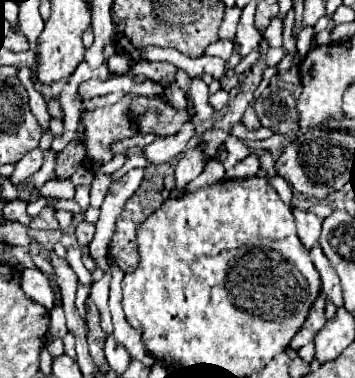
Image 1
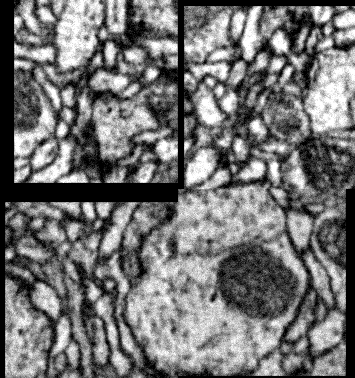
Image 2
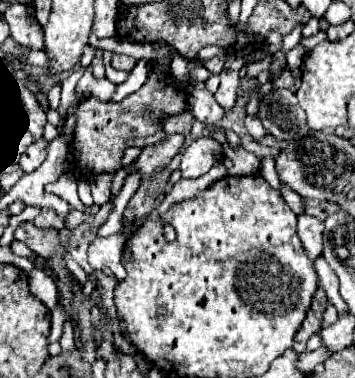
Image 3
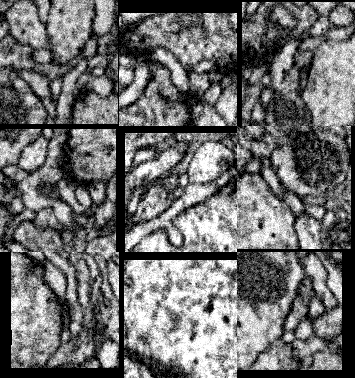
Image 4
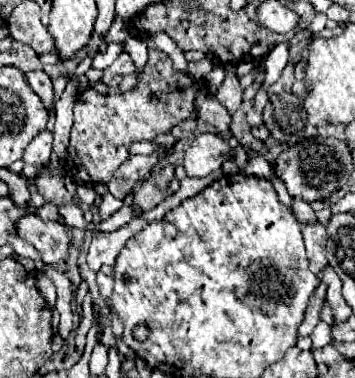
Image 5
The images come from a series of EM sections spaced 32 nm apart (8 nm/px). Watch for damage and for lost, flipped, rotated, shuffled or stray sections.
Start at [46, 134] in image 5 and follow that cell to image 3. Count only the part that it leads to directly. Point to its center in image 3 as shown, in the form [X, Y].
[36, 155]

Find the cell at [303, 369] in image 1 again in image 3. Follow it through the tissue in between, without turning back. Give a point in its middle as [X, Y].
[307, 362]

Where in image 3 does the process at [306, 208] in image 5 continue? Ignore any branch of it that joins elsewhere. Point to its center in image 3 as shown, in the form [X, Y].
[295, 201]

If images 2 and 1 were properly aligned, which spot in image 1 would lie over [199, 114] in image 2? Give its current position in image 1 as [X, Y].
[193, 109]

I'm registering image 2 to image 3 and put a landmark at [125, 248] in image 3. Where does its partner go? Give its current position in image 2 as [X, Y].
[130, 260]

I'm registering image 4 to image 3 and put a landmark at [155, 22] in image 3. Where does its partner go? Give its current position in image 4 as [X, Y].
[154, 34]

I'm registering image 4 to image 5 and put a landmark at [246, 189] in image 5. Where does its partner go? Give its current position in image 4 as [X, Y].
[242, 186]

